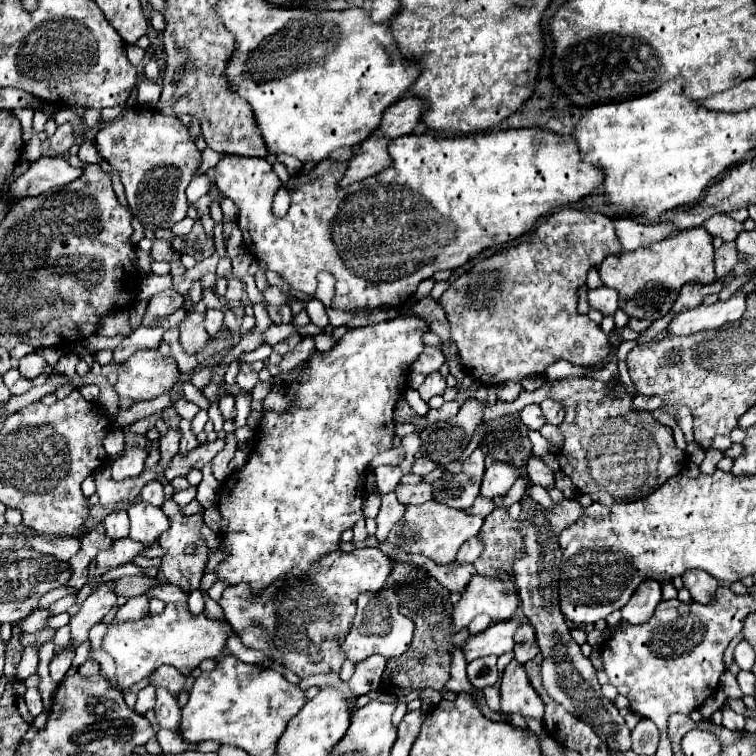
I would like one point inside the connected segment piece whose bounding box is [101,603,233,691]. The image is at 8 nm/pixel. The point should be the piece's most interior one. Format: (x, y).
(175, 637)

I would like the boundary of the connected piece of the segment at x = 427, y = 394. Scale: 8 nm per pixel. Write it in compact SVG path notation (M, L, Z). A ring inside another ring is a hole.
M439 373L427 375L423 385L419 387L419 395L423 401L429 401L435 395L443 395L443 391L445 391L445 379Z

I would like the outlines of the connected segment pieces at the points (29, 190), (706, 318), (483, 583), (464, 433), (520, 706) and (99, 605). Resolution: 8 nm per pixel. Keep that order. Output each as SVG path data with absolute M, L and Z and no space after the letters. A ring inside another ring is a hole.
M41 157L35 161L27 173L23 173L19 179L15 179L5 197L7 201L19 201L23 197L39 195L51 187L67 185L73 179L81 175L79 167L71 167L63 157Z
M733 293L727 301L685 309L669 323L665 339L693 337L709 329L719 329L725 323L741 319L743 313L745 313L745 293Z
M475 575L463 591L459 603L453 607L451 627L455 631L467 627L479 613L489 615L493 621L511 619L517 603L519 599L509 575L499 575L495 579L483 579L481 575Z
M479 399L465 401L453 419L435 423L421 431L419 451L437 465L457 461L465 451L463 447L471 441L475 429L483 423L483 413L487 407L489 405Z
M511 661L499 683L501 691L501 711L505 715L523 715L525 719L543 719L543 701L527 683L527 673L523 665Z
M111 581L101 585L95 593L91 593L83 601L81 609L75 615L71 615L71 621L69 621L71 641L65 645L63 651L77 649L81 643L85 643L89 639L91 627L97 625L109 613L109 609L115 605L115 599L117 599L117 595L113 595L113 591L111 591Z

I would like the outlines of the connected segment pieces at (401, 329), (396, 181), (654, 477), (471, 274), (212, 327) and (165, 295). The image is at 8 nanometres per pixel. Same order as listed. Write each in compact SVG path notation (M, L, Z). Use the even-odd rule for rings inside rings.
M395 317L391 321L383 321L383 323L375 323L375 325L367 325L367 327L357 327L347 331L339 343L327 351L327 353L315 353L307 367L303 367L303 371L299 373L297 381L287 383L285 391L287 399L289 399L289 413L275 413L275 411L263 411L263 421L255 431L255 443L251 447L249 453L249 461L245 463L243 469L233 471L227 477L227 483L221 485L221 495L219 495L219 513L223 519L223 535L221 535L221 545L217 549L221 549L227 557L215 567L215 575L219 581L225 581L227 585L239 585L239 583L247 583L251 587L251 591L263 591L265 587L273 585L275 581L283 579L287 573L291 573L293 569L301 569L303 573L307 573L319 557L329 555L333 551L339 549L341 543L341 533L345 529L353 529L353 525L365 517L363 513L363 497L365 497L365 471L371 463L371 459L375 455L379 455L381 451L387 451L393 447L393 439L395 439L395 419L393 419L393 411L395 405L399 401L401 387L407 385L407 373L411 369L411 365L415 363L415 359L419 357L419 353L423 351L423 341L421 335L427 331L427 323L419 317Z
M507 129L507 131L489 131L489 133L475 133L475 135L431 135L431 133L425 133L425 135L403 135L403 137L397 137L393 141L389 141L389 155L393 159L393 163L381 171L379 175L371 177L369 183L353 183L349 187L337 187L337 181L339 181L339 175L343 173L343 167L345 163L341 161L333 161L333 159L327 159L327 163L321 163L319 167L315 167L309 175L295 175L293 179L289 179L287 185L299 185L299 187L287 187L288 190L293 191L293 197L291 197L291 205L289 207L289 213L283 217L283 219L277 219L273 215L272 201L274 195L281 187L269 187L269 185L281 185L277 173L273 171L273 167L261 159L261 157L241 157L241 155L223 155L219 165L215 167L217 171L217 177L215 177L215 187L219 189L219 193L223 193L225 197L229 197L239 213L237 213L237 225L243 233L243 243L245 243L245 249L251 251L251 255L255 259L261 259L267 263L267 267L271 271L275 271L287 285L291 291L301 291L309 297L315 295L315 275L319 271L329 271L335 275L337 283L335 283L335 297L331 301L331 307L333 309L341 309L341 311L353 311L353 309L359 309L359 307L399 307L399 305L405 305L405 301L409 301L415 291L417 291L417 285L423 281L423 279L429 279L433 273L437 271L453 271L457 269L459 265L467 263L469 259L477 257L487 249L487 247L493 247L493 245L501 245L501 243L507 243L519 235L523 235L525 231L529 231L533 227L533 223L541 217L541 215L547 215L549 211L553 209L559 209L559 207L565 207L569 203L575 203L579 201L581 197L589 195L593 189L599 187L599 183L603 181L603 173L597 169L597 167L591 167L587 163L581 161L581 157L577 155L577 147L571 143L571 137L559 137L551 131L543 131L543 129ZM357 207L363 211L363 219L357 219Z
M565 377L553 381L551 399L563 403L567 411L565 421L559 425L565 437L557 453L559 467L571 477L575 487L593 501L603 505L637 501L681 473L685 451L675 445L671 427L659 425L651 413L641 413L635 425L615 421L613 415L637 415L631 411L631 395L627 395L621 381L601 383L587 377Z
M561 209L541 221L519 245L507 247L483 261L477 261L471 271L459 275L441 295L439 305L445 309L451 339L457 345L461 363L481 383L493 387L505 381L521 381L529 375L543 375L545 367L565 359L573 365L597 365L609 351L609 337L587 315L577 313L579 289L585 285L585 275L609 255L619 255L621 243L615 235L613 219L579 209Z
M213 309L213 311L205 313L205 329L211 337L221 329L221 325L223 325L223 311Z
M175 289L161 291L161 293L157 293L157 295L151 297L141 325L143 327L151 327L151 329L161 327L159 325L159 319L165 319L167 315L175 313L181 305L183 305L183 299L181 299L181 295Z

